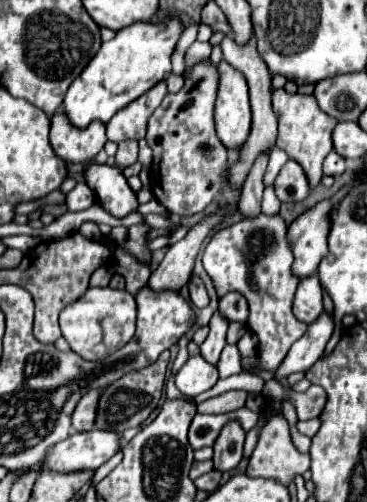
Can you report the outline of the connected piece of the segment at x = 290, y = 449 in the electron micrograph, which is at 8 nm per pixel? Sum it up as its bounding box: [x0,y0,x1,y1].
[248,414,310,486]

